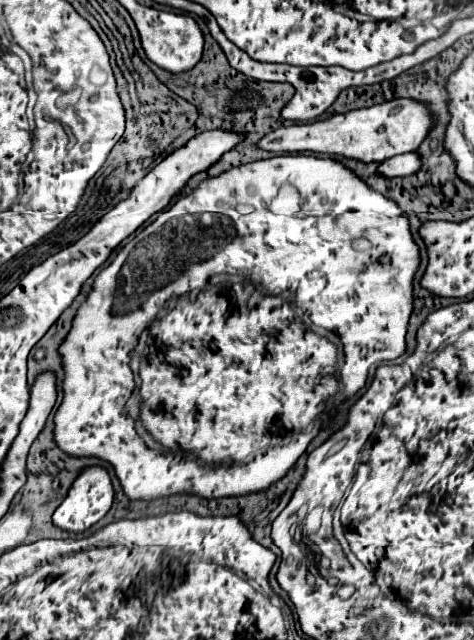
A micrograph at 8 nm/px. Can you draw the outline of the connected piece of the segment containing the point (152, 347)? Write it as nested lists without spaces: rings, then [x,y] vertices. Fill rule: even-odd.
[[[305,154],[275,156],[275,158],[261,160],[261,162],[243,164],[239,168],[231,168],[215,178],[209,178],[209,180],[201,182],[201,186],[195,192],[191,192],[187,198],[181,198],[169,210],[159,214],[159,218],[153,224],[143,228],[143,232],[139,232],[123,250],[119,250],[113,264],[109,266],[109,270],[107,268],[101,270],[97,280],[93,282],[93,288],[87,294],[87,300],[79,306],[79,310],[75,314],[71,332],[67,334],[65,342],[59,348],[59,354],[63,356],[63,370],[65,370],[65,380],[63,380],[63,394],[65,396],[63,396],[63,404],[59,406],[59,410],[55,414],[55,442],[61,450],[65,450],[71,456],[95,456],[95,458],[101,458],[101,460],[107,460],[109,464],[113,464],[115,474],[117,474],[127,498],[131,498],[131,500],[155,500],[155,498],[177,494],[177,492],[193,492],[193,494],[199,494],[201,498],[223,498],[223,496],[241,496],[241,494],[265,490],[265,488],[269,488],[269,484],[277,482],[279,478],[283,478],[287,474],[287,470],[295,464],[297,458],[306,452],[312,439],[320,432],[320,425],[315,424],[315,420],[319,418],[321,406],[327,402],[327,398],[331,398],[335,392],[341,390],[339,378],[343,378],[343,392],[345,394],[357,394],[365,386],[367,372],[373,364],[391,362],[405,352],[407,320],[413,310],[413,276],[415,276],[417,268],[419,268],[419,248],[411,238],[409,222],[407,222],[405,214],[399,210],[399,206],[393,200],[385,198],[383,194],[371,190],[351,170],[343,168],[339,162],[335,162],[331,158],[313,158],[313,156],[305,156]],[[292,186],[301,196],[301,202],[299,202],[301,210],[293,216],[277,215],[268,211],[267,207],[276,197],[279,189],[289,189]],[[161,254],[165,254],[163,264],[161,264]],[[215,274],[229,274],[229,276],[245,278],[257,290],[253,286],[245,288],[239,282],[237,284],[227,282],[221,286],[207,286],[209,276],[215,276]],[[189,294],[197,294],[197,298],[191,300]],[[281,296],[293,298],[295,306],[303,308],[305,316],[309,318],[309,324],[335,334],[339,338],[339,344],[309,330],[309,326],[303,324],[301,316],[293,314],[293,306]],[[159,310],[163,310],[161,316],[157,316]],[[149,326],[151,326],[151,338],[145,348],[145,360],[141,362],[141,370],[139,370],[141,386],[137,390],[141,396],[141,426],[153,438],[157,438],[163,446],[185,448],[181,452],[163,452],[163,450],[149,448],[145,444],[145,440],[141,440],[141,436],[137,434],[135,418],[129,416],[129,410],[125,406],[129,396],[133,396],[133,390],[135,390],[133,372],[131,372],[131,352],[135,350],[141,332]],[[187,450],[197,452],[203,462],[193,458]],[[249,454],[255,454],[257,458],[249,464],[237,464],[237,462],[245,460]]]

